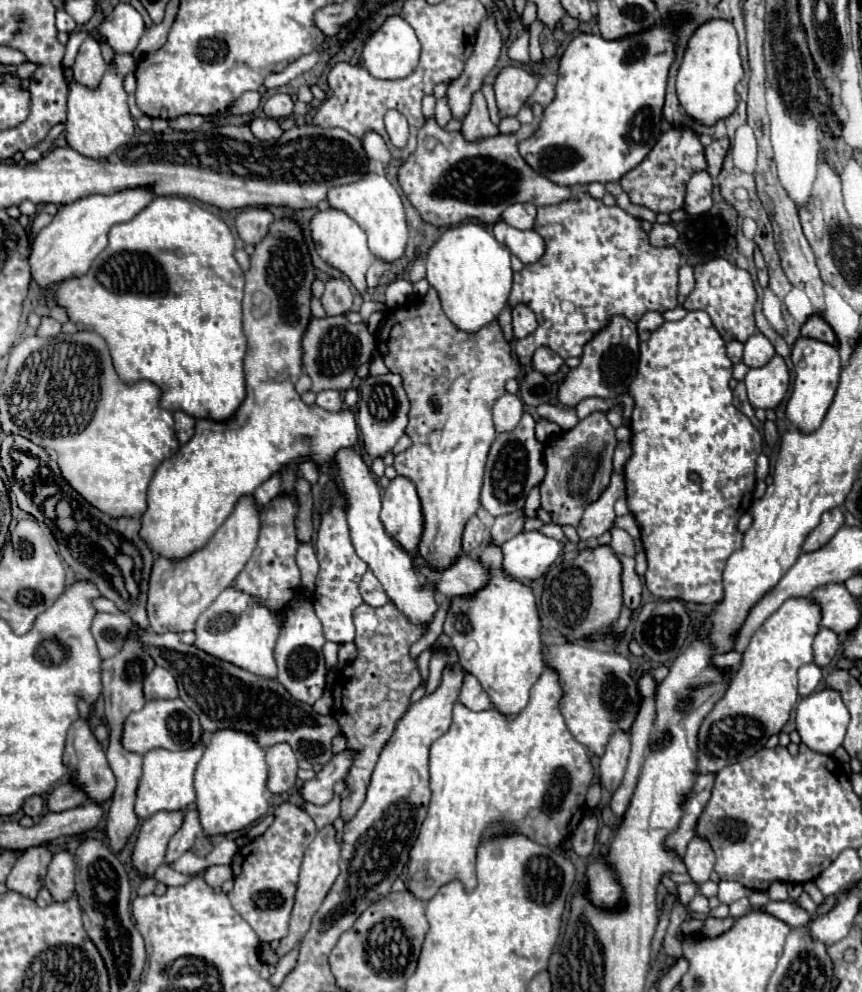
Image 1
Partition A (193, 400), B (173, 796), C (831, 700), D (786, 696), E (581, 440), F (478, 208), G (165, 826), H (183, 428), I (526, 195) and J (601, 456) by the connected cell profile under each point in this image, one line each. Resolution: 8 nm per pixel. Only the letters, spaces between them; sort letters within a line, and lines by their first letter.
A
B
C
D
E J
F I
G
H

